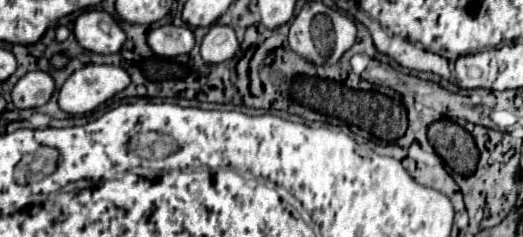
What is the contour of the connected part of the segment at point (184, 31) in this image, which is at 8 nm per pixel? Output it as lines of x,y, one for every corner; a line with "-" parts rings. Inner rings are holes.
163,25
149,31
147,43
153,49
153,53
159,57
179,57
187,55
193,49
195,37
189,27

